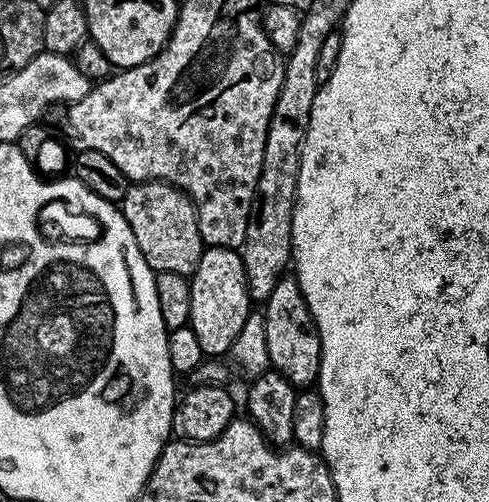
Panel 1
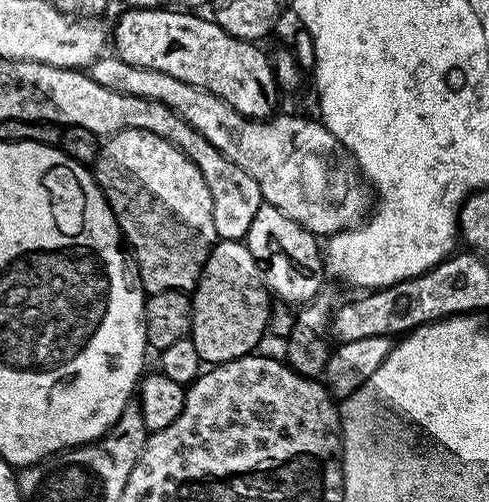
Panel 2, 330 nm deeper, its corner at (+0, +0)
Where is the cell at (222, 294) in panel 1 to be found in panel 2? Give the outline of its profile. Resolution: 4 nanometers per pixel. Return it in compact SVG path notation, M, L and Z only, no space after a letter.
M220 240L212 248L210 258L206 262L206 266L202 270L200 280L196 283L194 291L191 293L192 297L192 334L190 339L194 342L194 346L198 346L198 354L201 361L207 362L209 365L215 366L217 364L224 364L227 360L237 360L240 356L247 356L253 351L252 348L264 336L264 331L268 328L268 300L270 301L270 293L265 288L258 266L254 262L254 258L250 254L247 243L239 240Z

